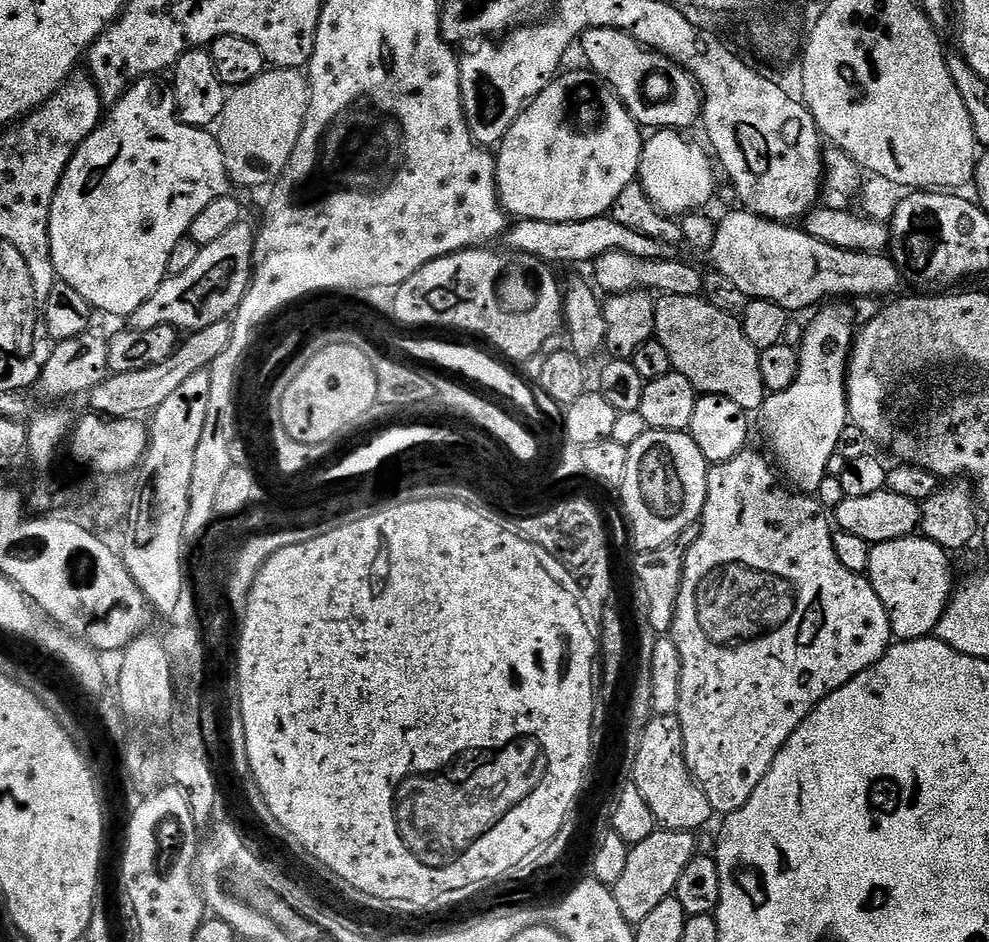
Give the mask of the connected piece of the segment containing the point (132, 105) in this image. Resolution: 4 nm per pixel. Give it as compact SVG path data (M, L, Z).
M159 75L143 76L141 80L136 80L133 84L128 85L126 94L117 104L111 105L107 109L106 115L101 119L100 125L95 128L78 146L74 158L66 166L66 170L60 179L58 190L54 194L54 202L50 206L50 222L48 223L48 237L50 238L50 258L56 271L59 283L70 286L73 290L78 290L82 298L86 298L88 305L97 313L105 312L108 316L121 316L127 318L138 310L158 290L158 286L168 276L168 263L170 262L170 253L173 252L174 246L178 246L180 240L187 237L190 230L190 222L214 202L214 198L222 198L229 195L230 181L226 162L222 158L220 141L215 135L211 136L211 131L203 128L191 128L185 124L178 115L176 107L176 93Z

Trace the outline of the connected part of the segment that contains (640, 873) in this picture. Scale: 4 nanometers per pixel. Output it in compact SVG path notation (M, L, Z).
M657 830L646 838L646 842L638 842L628 849L626 867L622 870L622 878L611 885L615 901L618 902L626 922L633 926L640 924L642 918L648 917L661 902L666 902L675 893L678 878L682 878L682 870L698 854L696 837L691 832L670 832Z

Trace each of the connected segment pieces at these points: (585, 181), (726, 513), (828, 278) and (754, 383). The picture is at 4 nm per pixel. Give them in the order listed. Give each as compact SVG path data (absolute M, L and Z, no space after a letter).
M561 71L518 114L500 141L495 153L496 189L509 217L578 222L606 216L618 194L637 183L645 144L642 129L595 72L583 71Z
M752 451L739 452L737 456L730 458L730 462L713 464L708 469L706 506L698 521L702 526L702 534L698 542L694 542L694 546L688 548L686 554L682 586L676 603L676 617L670 633L682 658L682 690L675 716L682 722L686 766L706 794L712 811L716 814L727 814L746 806L746 802L750 802L750 794L758 790L758 782L766 778L774 758L782 750L790 734L794 734L796 727L827 696L834 694L834 690L846 686L846 682L850 682L855 676L877 664L894 640L886 606L882 606L878 594L874 594L874 586L867 575L846 570L846 566L838 562L838 554L834 554L832 541L834 524L829 513L820 505L820 501L811 495L789 490L787 487L779 488L776 485L777 473L773 465L771 463L768 465L758 453Z
M747 210L739 211L719 217L710 257L713 266L744 295L744 298L769 300L782 306L788 313L796 314L803 308L815 309L823 305L828 302L823 300L828 300L831 296L891 297L891 292L899 286L900 280L902 281L902 273L892 261L891 255L878 252L851 252L845 248L830 246L805 232L803 227L779 220L767 220Z
M661 295L655 301L656 330L655 339L660 340L669 354L673 369L680 372L695 386L697 393L718 394L738 402L745 412L755 413L764 404L766 389L762 382L762 368L760 366L761 349L754 347L750 338L746 338L744 325L728 312L723 312L716 304L703 300L703 295L692 297L678 297Z

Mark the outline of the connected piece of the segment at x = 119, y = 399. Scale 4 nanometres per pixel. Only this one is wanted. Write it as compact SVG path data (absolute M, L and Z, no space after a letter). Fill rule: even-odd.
M219 320L198 329L197 332L185 335L175 350L162 362L138 370L105 376L101 384L92 388L91 411L109 418L118 416L140 418L143 417L143 412L145 414L155 412L158 406L162 406L162 402L166 402L166 398L170 398L170 394L174 394L174 390L178 390L178 386L182 386L182 382L186 382L186 378L190 378L190 374L198 374L211 368L214 358L218 358L218 354L222 354L222 350L230 346L231 337L231 323L228 320Z

